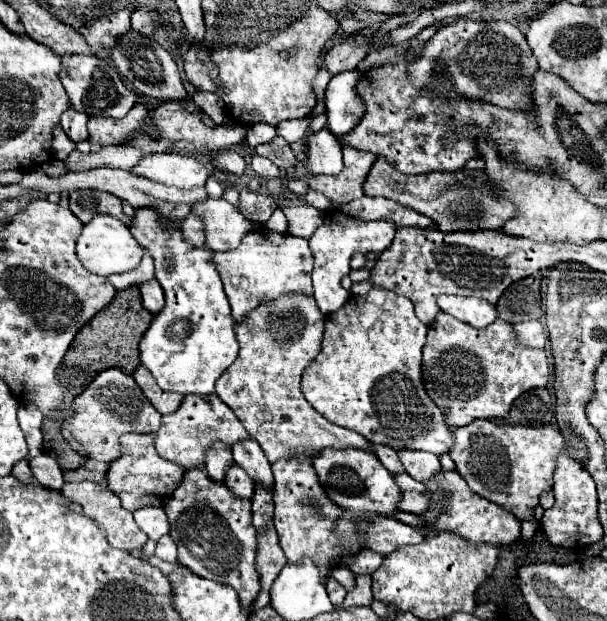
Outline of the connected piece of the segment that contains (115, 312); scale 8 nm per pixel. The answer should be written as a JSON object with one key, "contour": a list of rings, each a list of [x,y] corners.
{"contour":[[[139,286],[125,288],[115,294],[111,304],[107,304],[103,310],[99,310],[87,326],[83,326],[77,336],[73,338],[73,344],[69,346],[65,354],[65,362],[57,368],[57,378],[61,386],[65,388],[65,404],[69,404],[75,396],[81,394],[85,384],[89,384],[101,370],[107,370],[111,366],[121,368],[125,374],[131,374],[139,366],[139,342],[143,334],[147,332],[149,324],[153,320],[153,314],[143,308]]]}

